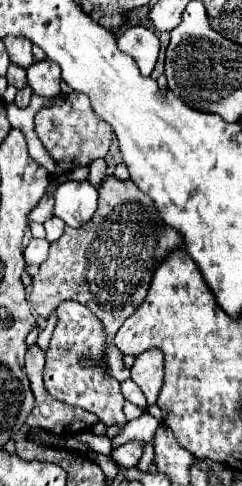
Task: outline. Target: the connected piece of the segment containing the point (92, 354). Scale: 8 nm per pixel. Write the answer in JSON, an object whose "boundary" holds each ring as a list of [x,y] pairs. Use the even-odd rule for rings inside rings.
{"boundary":[[[75,301],[61,303],[57,307],[57,313],[59,313],[59,321],[53,329],[49,349],[45,351],[45,373],[43,373],[45,389],[49,391],[51,397],[55,397],[67,405],[75,405],[75,407],[81,407],[85,411],[99,415],[99,419],[105,425],[127,423],[127,419],[123,415],[123,401],[125,399],[119,391],[119,383],[115,383],[115,379],[98,370],[98,365],[105,352],[102,323],[91,311],[87,311],[87,307],[83,307]],[[79,355],[87,355],[87,359],[93,361],[93,367],[83,371],[77,363]]]}

